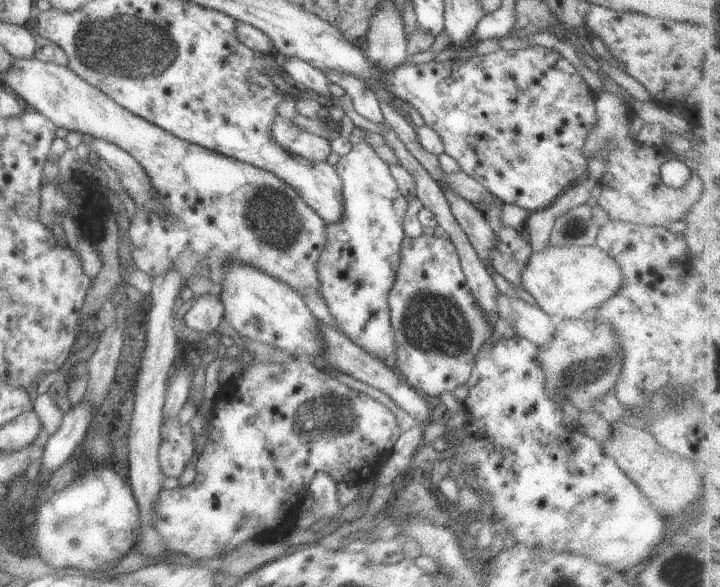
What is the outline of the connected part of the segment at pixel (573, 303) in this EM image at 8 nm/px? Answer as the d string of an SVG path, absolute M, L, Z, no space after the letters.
M596 245L549 247L532 253L521 272L521 288L532 294L536 306L557 320L588 316L591 308L599 307L620 289L623 281L621 266L609 252Z

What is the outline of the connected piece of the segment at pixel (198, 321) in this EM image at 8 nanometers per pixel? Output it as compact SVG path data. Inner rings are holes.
M209 292L196 297L196 300L192 302L190 308L188 308L188 311L185 312L183 322L185 322L186 326L198 332L216 332L216 330L219 330L218 325L224 321L224 313L225 306L221 301L221 298L216 295L213 296Z

